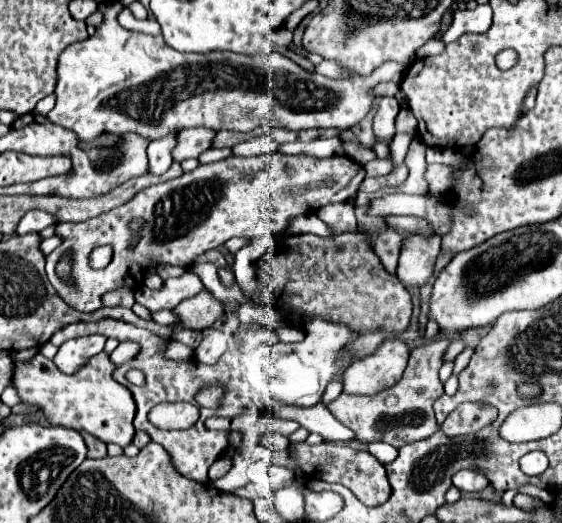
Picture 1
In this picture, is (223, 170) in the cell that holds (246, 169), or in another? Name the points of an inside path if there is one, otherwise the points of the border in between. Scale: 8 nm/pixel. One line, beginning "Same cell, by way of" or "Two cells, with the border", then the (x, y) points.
Same cell, by way of (235, 173)

